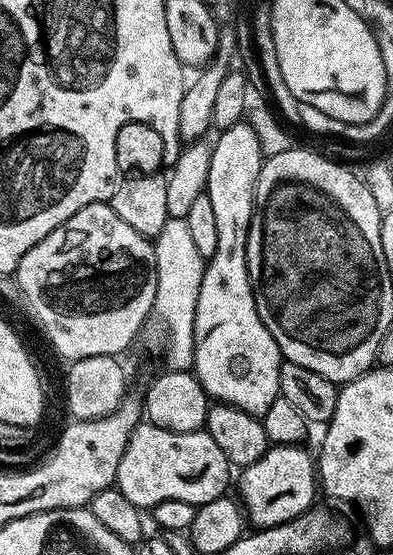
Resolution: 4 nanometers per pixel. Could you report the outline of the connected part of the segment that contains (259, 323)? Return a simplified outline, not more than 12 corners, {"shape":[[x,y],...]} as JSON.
{"shape":[[248,122],[212,141],[219,242],[195,306],[193,367],[262,417],[283,357],[255,306],[247,234],[263,153]]}

